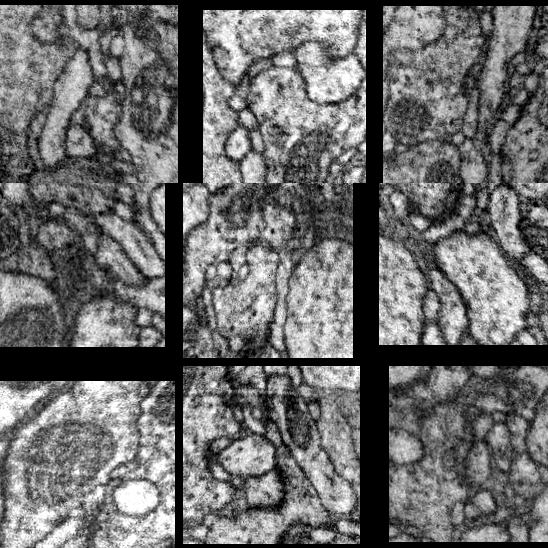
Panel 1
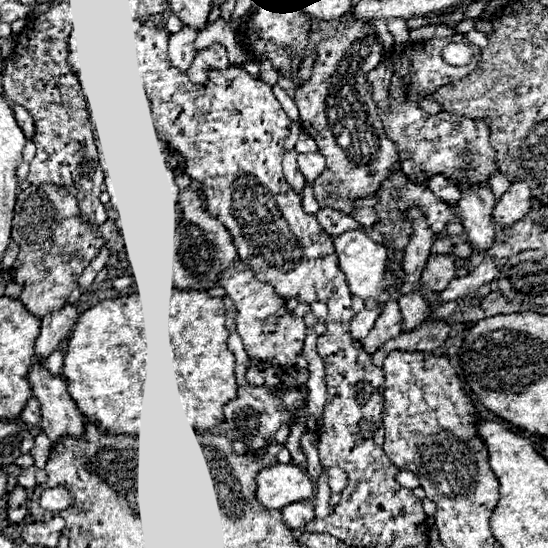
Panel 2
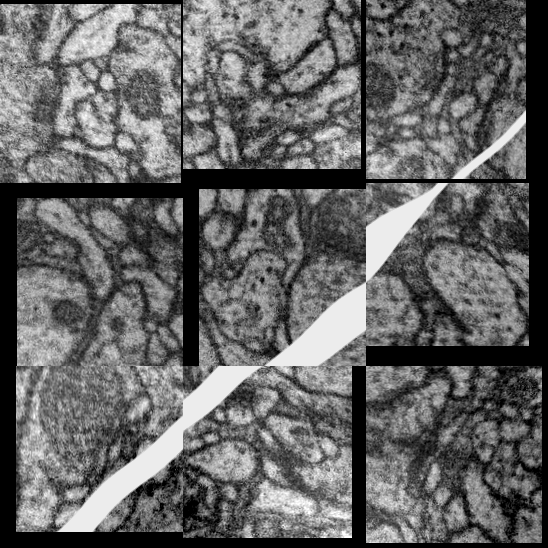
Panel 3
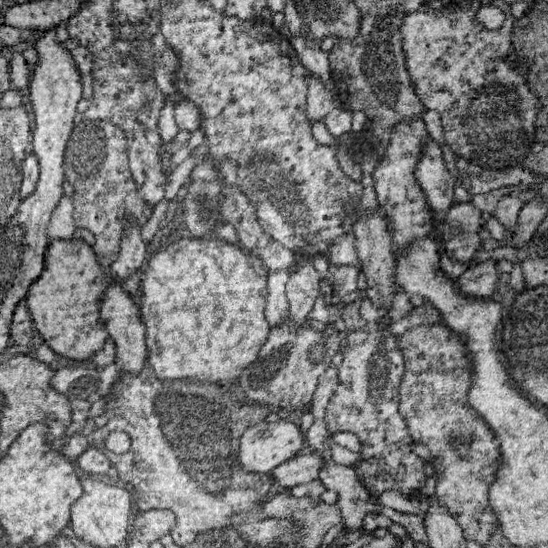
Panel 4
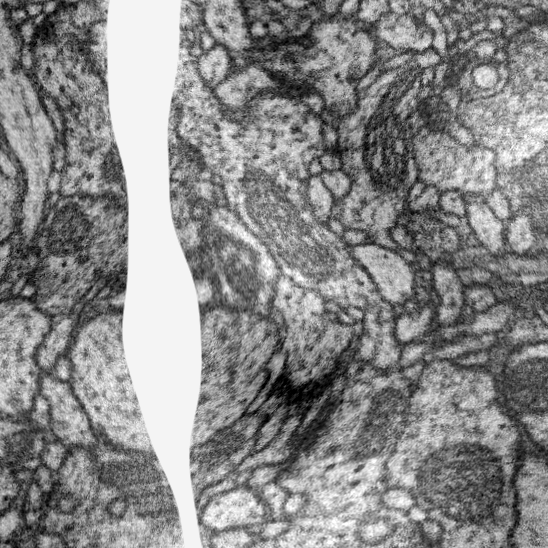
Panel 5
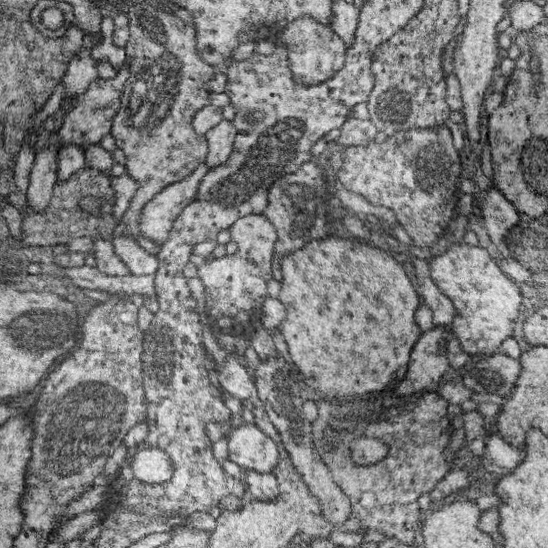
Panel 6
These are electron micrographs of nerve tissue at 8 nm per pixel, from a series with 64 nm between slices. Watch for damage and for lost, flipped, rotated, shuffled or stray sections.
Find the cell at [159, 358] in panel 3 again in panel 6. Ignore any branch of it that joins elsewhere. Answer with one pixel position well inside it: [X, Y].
[145, 321]

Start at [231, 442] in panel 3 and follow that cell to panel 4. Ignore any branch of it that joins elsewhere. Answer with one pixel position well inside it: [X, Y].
[265, 446]

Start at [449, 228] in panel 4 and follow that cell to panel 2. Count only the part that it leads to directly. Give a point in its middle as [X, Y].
[439, 272]

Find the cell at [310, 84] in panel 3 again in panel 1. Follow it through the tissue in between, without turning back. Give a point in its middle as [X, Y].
[329, 81]

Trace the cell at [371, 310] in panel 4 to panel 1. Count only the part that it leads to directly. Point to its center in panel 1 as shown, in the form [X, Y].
[141, 251]

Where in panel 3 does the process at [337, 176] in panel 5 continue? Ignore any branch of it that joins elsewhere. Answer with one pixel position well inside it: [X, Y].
[195, 114]

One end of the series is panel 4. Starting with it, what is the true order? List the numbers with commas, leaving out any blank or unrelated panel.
4, 2, 5, 6, 1, 3

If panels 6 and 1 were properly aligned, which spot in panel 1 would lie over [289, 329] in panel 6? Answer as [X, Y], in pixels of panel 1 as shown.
[288, 330]

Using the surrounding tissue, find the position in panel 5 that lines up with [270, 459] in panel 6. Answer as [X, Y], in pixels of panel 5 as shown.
[215, 521]

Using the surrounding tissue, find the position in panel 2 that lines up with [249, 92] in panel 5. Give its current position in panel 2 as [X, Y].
[218, 79]

